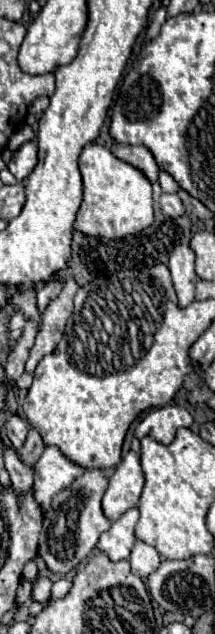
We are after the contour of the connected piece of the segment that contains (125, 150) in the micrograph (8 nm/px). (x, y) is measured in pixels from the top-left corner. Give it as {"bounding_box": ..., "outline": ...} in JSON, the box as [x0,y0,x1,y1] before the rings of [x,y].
{"bounding_box":[114,144,160,182],"outline":[[[118,144],[116,150],[114,150],[114,154],[116,154],[120,160],[124,160],[124,162],[136,166],[138,170],[142,170],[150,182],[156,182],[156,180],[158,180],[158,170],[160,170],[160,168],[158,168],[152,152],[150,152],[146,146],[142,146],[142,144],[138,144],[138,146]]]}

